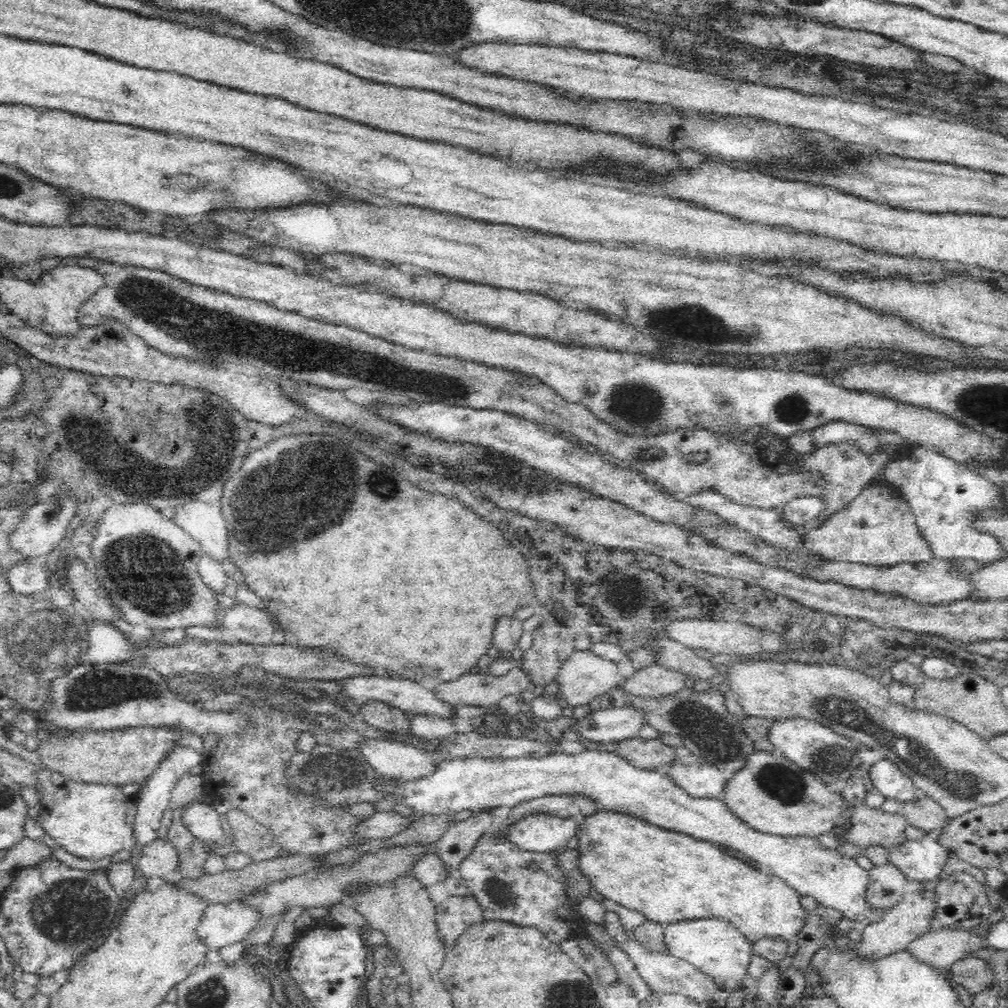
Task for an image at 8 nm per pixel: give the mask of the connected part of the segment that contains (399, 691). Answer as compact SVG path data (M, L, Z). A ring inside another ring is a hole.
M372 675L350 677L337 682L342 685L340 692L343 695L344 703L350 704L354 708L357 708L366 702L366 700L380 700L392 707L403 710L409 715L436 714L455 722L452 716L454 716L454 707L456 707L456 705L438 698L436 691L427 690L424 686L421 686L418 681L393 677L392 675Z

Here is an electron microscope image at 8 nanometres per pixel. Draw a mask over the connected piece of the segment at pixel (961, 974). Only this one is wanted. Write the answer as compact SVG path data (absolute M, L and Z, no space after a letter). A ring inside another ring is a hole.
M972 955L952 964L949 977L954 985L961 985L971 996L988 991L996 982L987 962Z

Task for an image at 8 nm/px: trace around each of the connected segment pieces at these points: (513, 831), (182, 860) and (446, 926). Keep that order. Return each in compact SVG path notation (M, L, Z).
M538 813L523 818L507 832L506 840L514 842L518 847L529 852L556 852L562 851L567 842L578 836L580 825L575 820L560 818L547 813Z
M181 821L171 824L166 840L179 853L179 866L176 870L182 874L182 879L194 880L204 875L204 864L212 855L205 841L194 837Z
M452 895L437 906L439 935L447 946L453 945L472 924L485 921L484 909L473 895Z

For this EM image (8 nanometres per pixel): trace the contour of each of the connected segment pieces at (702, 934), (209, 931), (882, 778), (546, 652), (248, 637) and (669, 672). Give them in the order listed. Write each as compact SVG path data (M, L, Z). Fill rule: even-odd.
M722 919L684 920L665 925L664 942L669 954L693 964L726 992L743 988L753 955L752 943L730 922Z
M242 900L229 904L212 904L206 908L197 933L210 949L220 951L224 946L234 945L244 940L263 918L264 913L252 909Z
M889 759L876 761L869 769L869 778L886 798L908 802L916 800L918 789L913 779Z
M560 602L553 603L552 610L541 617L540 624L533 631L532 645L517 662L521 669L527 672L535 686L545 686L554 682L567 658L574 656L574 652L578 650L588 650L588 648L574 648L574 636L578 636L578 624L566 624L566 620L561 620Z
M246 603L229 607L222 625L231 629L240 643L269 645L279 637L279 634L274 634L268 612L250 607Z
M654 664L637 669L622 688L629 697L658 698L680 692L686 687L686 679L683 672Z

